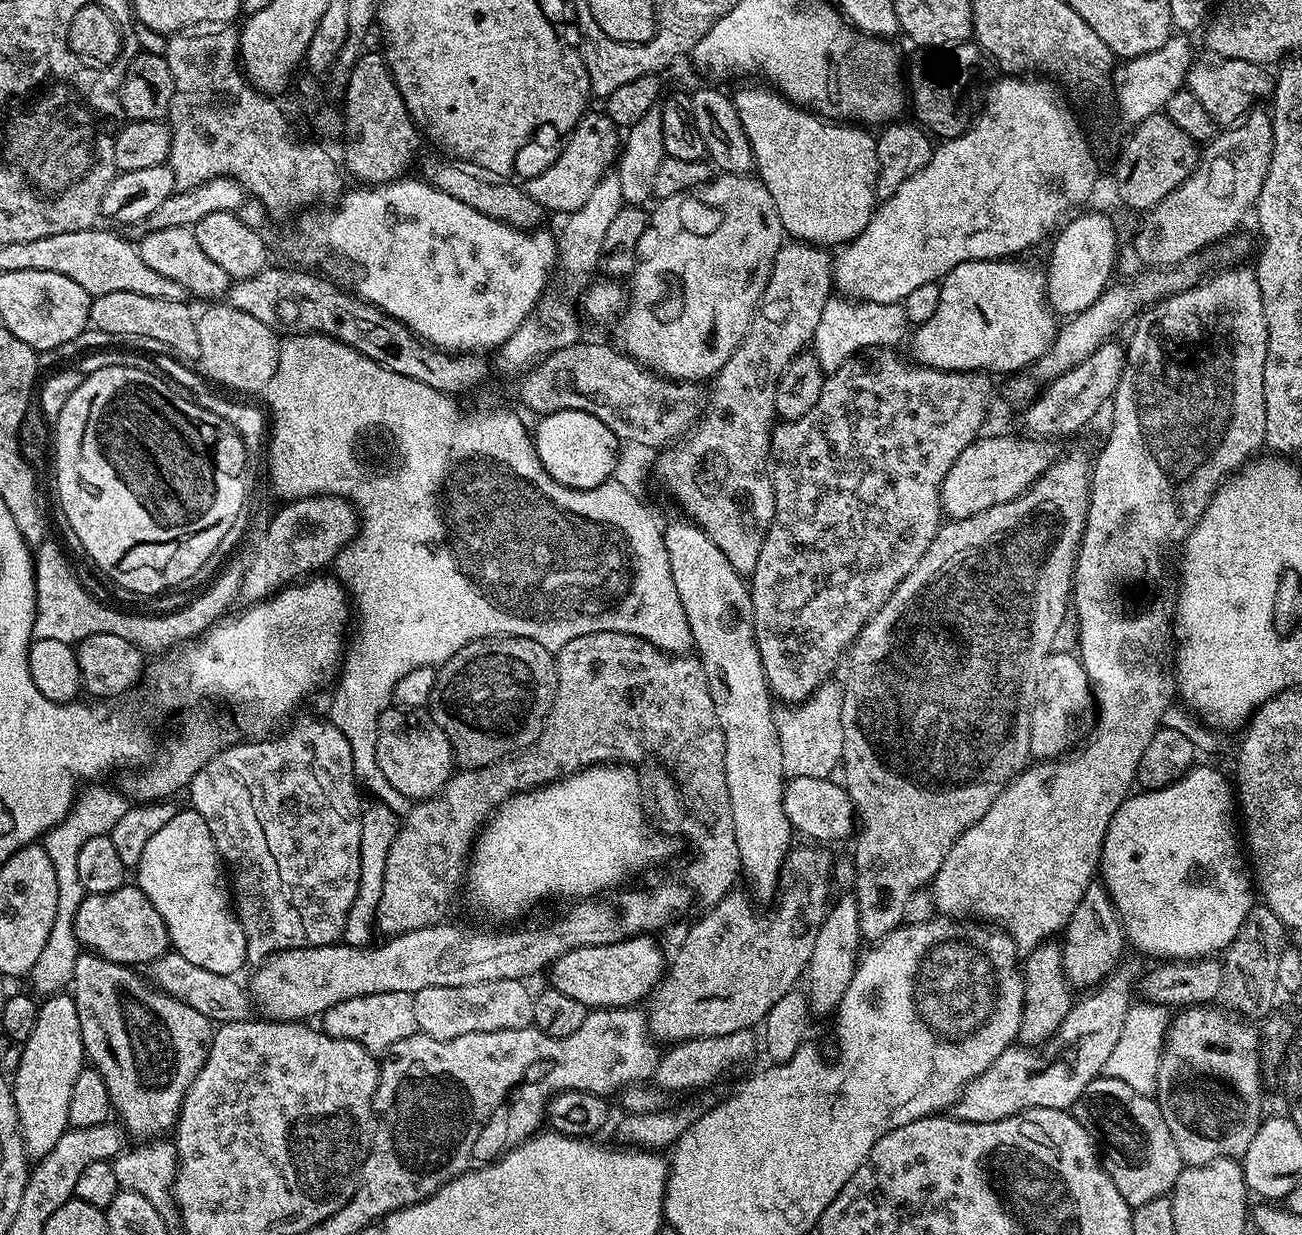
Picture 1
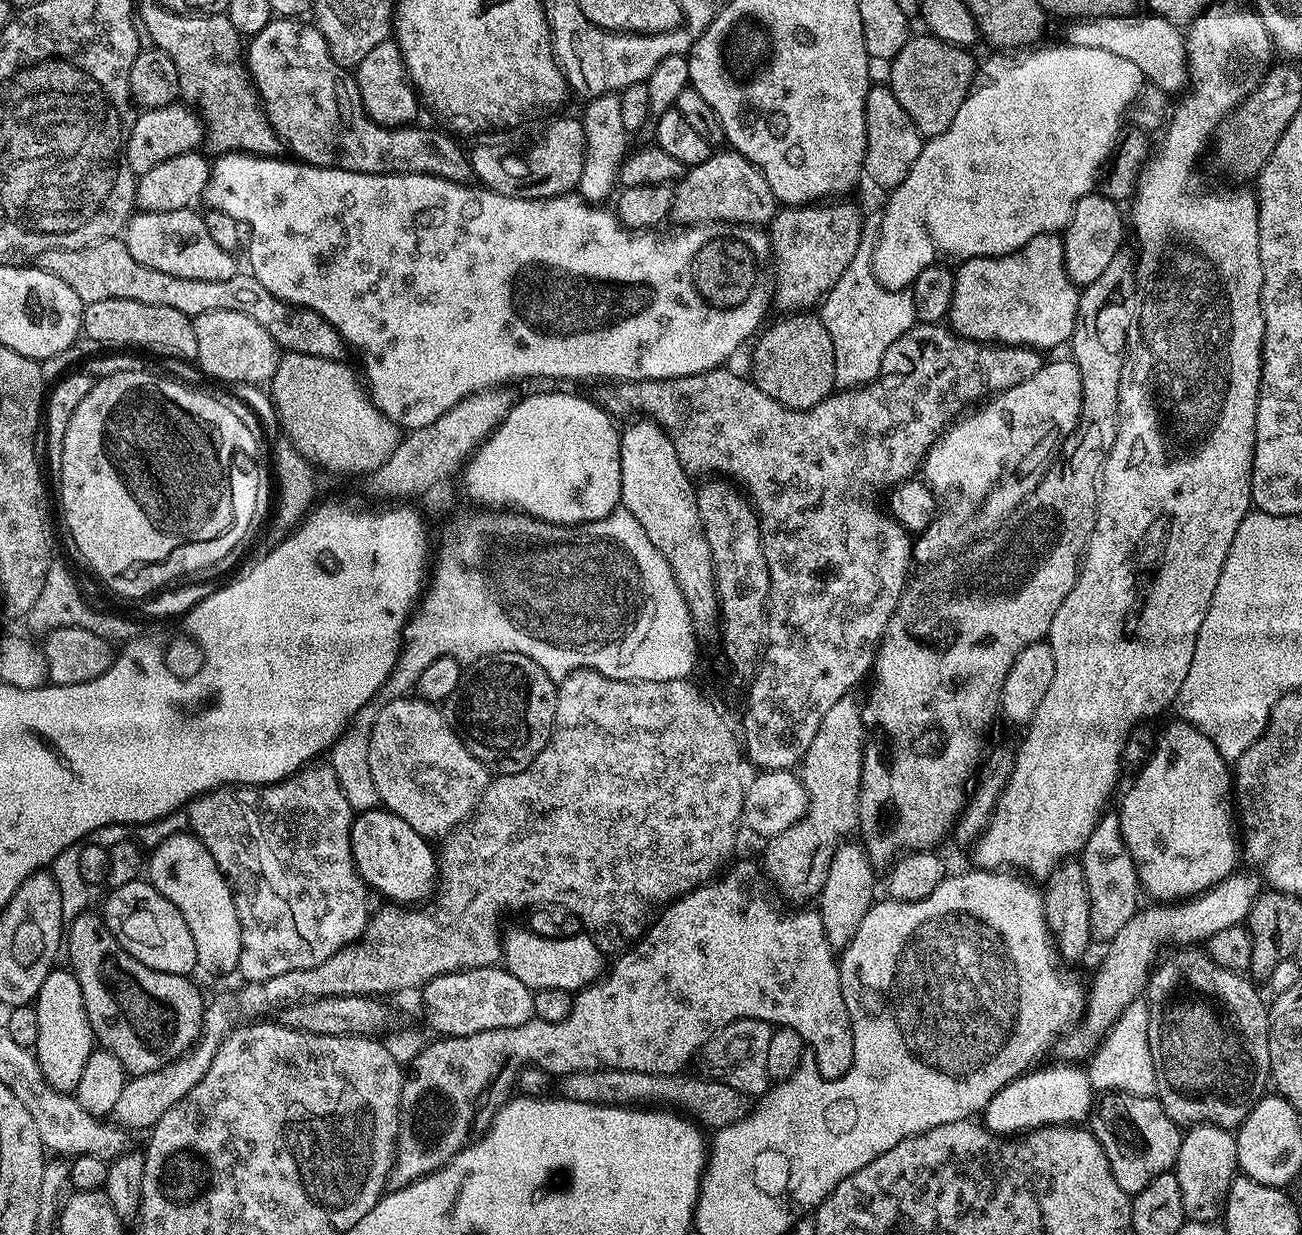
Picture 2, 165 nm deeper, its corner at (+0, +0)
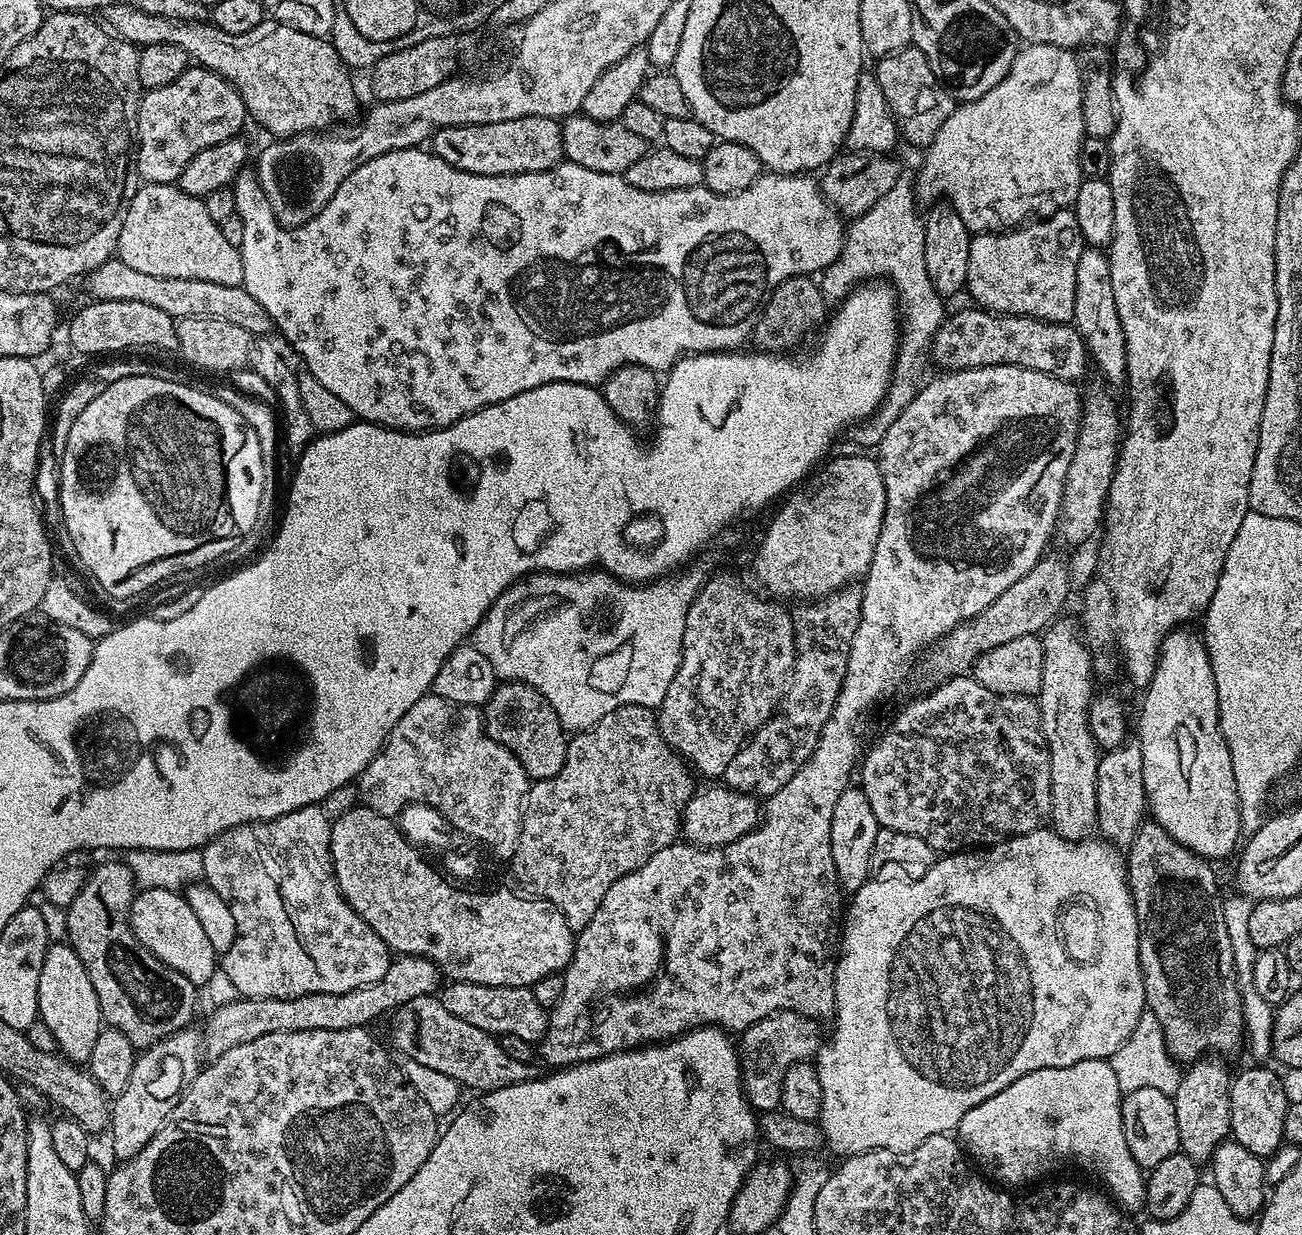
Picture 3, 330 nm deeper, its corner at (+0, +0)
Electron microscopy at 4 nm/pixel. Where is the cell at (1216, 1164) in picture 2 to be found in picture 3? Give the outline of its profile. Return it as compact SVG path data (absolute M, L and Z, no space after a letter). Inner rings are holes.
M1201 1058L1185 1067L1180 1077L1180 1085L1175 1096L1174 1114L1178 1118L1178 1138L1180 1139L1180 1151L1190 1159L1197 1162L1211 1161L1214 1150L1223 1140L1229 1139L1232 1127L1230 1126L1230 1072L1227 1072L1220 1064L1215 1064L1215 1059Z

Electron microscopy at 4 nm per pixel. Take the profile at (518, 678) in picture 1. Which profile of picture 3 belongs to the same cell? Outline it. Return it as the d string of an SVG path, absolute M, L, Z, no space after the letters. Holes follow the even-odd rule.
M517 680L497 683L494 694L482 705L484 730L494 742L506 746L526 770L529 781L554 778L566 762L569 737L554 714L554 706L529 684Z

